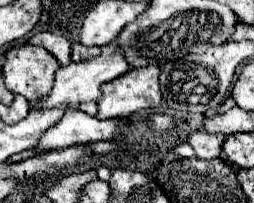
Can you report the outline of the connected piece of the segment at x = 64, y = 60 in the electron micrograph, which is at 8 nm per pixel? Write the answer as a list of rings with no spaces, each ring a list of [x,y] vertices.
[[[35,33],[29,39],[31,45],[39,45],[45,47],[49,53],[53,53],[57,57],[57,61],[65,67],[71,63],[71,43],[61,37],[61,35],[53,35],[53,33]]]

